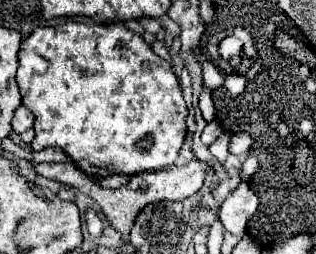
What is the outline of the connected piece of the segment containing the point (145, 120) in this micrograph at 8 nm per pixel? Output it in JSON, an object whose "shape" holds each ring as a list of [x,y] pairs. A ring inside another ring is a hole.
{"shape":[[[66,20],[62,28],[36,28],[20,46],[16,82],[20,86],[22,104],[34,114],[36,136],[32,150],[38,152],[48,146],[58,146],[92,178],[168,168],[174,164],[184,144],[188,108],[172,64],[156,56],[152,46],[130,32],[122,22],[84,24]],[[144,134],[152,134],[152,146],[146,152],[138,152],[134,142]]]}

